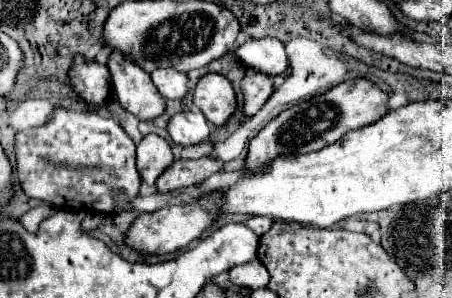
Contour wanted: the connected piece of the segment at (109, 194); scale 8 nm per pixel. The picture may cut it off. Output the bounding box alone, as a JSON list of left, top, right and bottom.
[16,107,140,213]

